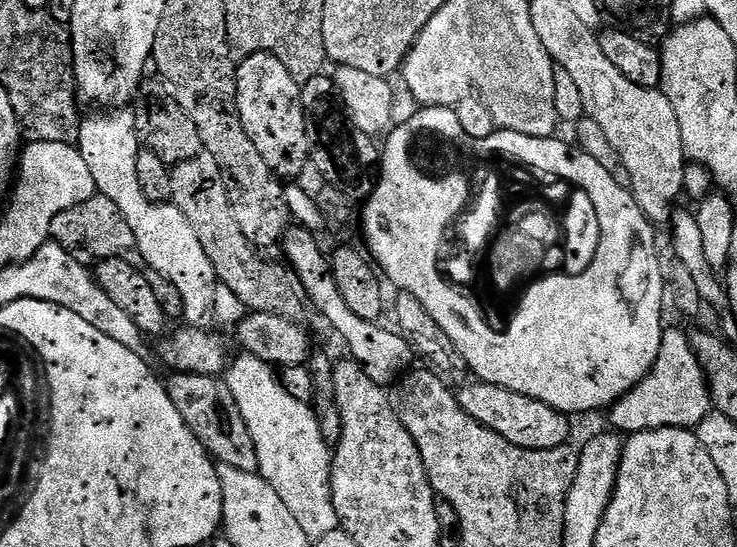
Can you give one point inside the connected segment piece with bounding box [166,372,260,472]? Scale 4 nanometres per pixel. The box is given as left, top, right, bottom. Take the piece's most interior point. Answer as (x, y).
(206, 403)

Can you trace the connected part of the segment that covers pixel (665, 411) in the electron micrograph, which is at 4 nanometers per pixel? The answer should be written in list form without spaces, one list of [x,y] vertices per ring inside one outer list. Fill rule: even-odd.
[[[665,327],[662,346],[654,366],[627,394],[612,405],[608,420],[620,434],[658,430],[659,428],[695,429],[713,411],[712,395],[702,366],[692,349],[689,333]]]

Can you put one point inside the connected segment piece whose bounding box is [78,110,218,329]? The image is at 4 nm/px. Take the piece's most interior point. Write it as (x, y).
(166, 241)

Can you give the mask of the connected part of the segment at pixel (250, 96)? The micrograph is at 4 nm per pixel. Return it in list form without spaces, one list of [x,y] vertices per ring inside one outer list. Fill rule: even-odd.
[[[250,52],[243,59],[236,66],[236,97],[242,126],[272,172],[281,178],[298,178],[312,154],[300,101],[302,85],[294,82],[290,70],[273,52]]]

